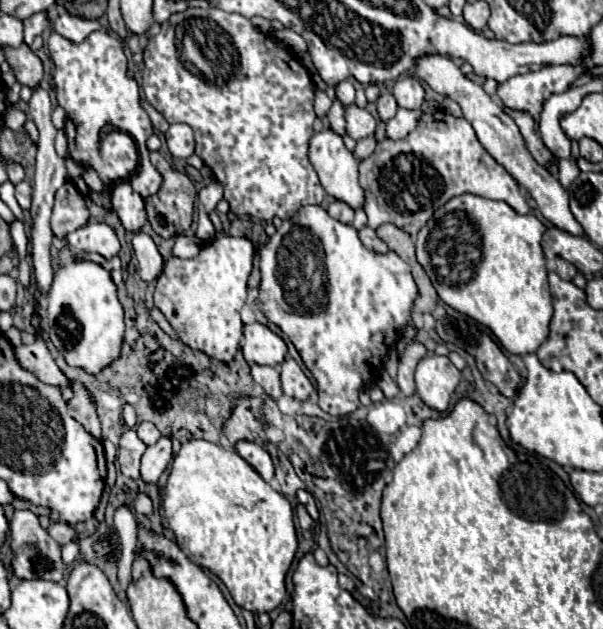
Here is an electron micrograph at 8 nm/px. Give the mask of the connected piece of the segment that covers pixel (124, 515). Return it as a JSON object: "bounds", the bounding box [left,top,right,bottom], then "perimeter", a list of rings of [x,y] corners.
{"bounds":[114,504,138,590],"perimeter":[[[122,504],[116,508],[114,526],[116,526],[116,530],[120,534],[120,542],[122,542],[122,556],[118,562],[118,584],[122,590],[126,590],[126,586],[130,582],[132,562],[136,556],[136,532],[138,532],[134,510],[128,504]]]}

